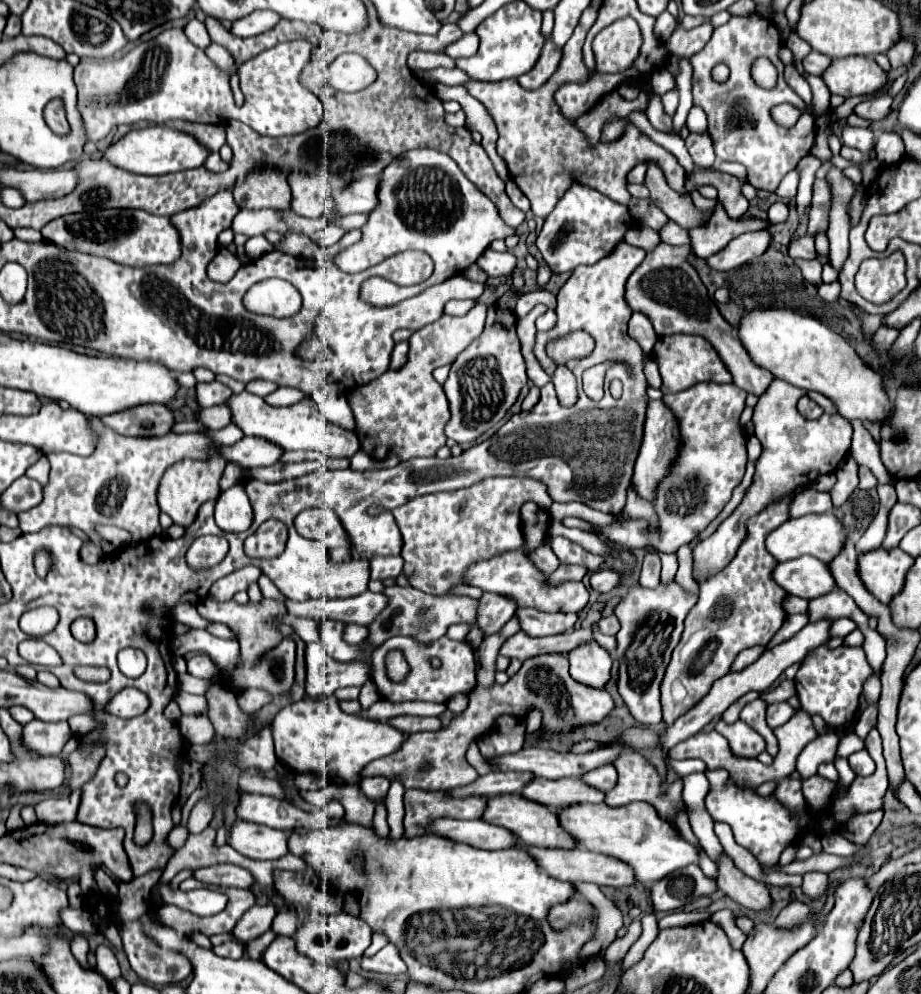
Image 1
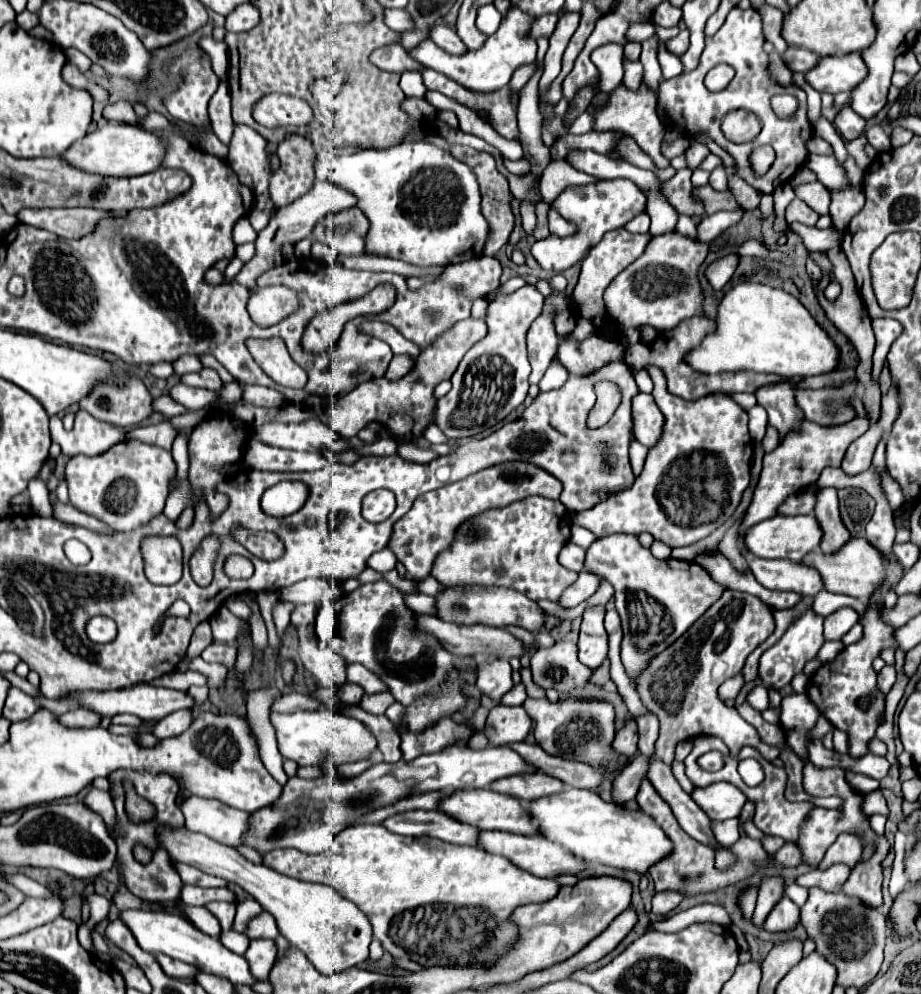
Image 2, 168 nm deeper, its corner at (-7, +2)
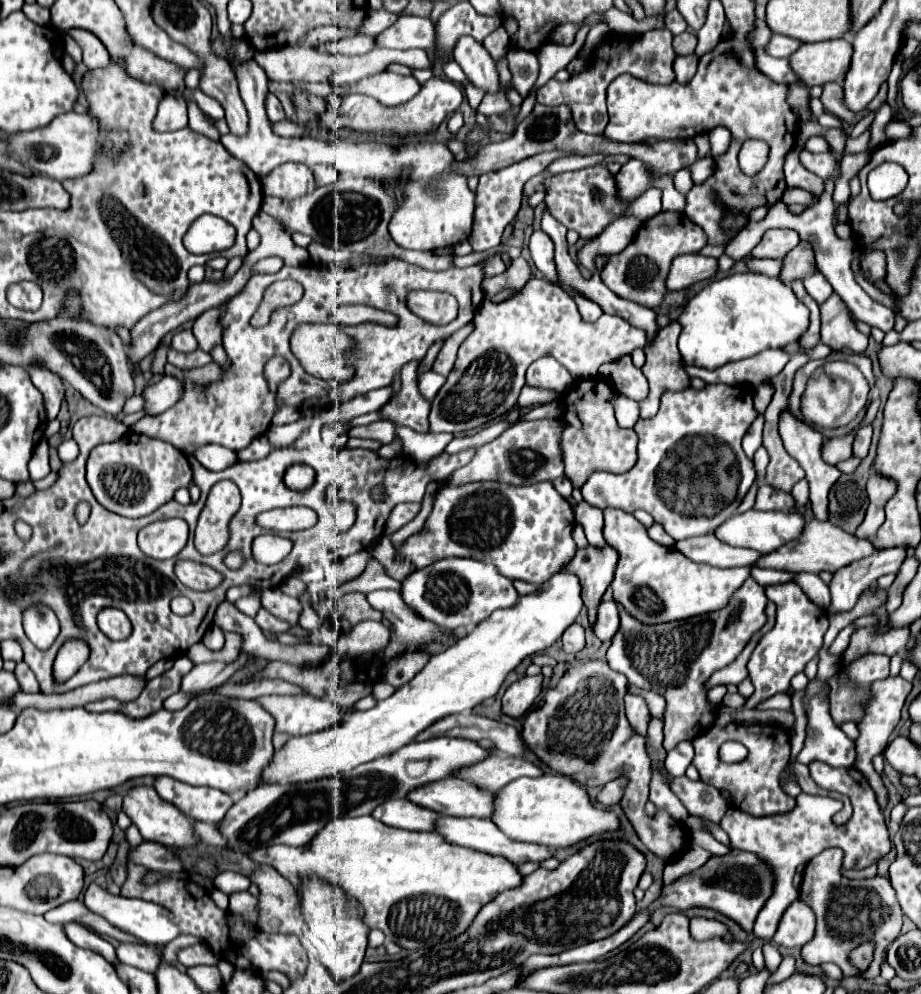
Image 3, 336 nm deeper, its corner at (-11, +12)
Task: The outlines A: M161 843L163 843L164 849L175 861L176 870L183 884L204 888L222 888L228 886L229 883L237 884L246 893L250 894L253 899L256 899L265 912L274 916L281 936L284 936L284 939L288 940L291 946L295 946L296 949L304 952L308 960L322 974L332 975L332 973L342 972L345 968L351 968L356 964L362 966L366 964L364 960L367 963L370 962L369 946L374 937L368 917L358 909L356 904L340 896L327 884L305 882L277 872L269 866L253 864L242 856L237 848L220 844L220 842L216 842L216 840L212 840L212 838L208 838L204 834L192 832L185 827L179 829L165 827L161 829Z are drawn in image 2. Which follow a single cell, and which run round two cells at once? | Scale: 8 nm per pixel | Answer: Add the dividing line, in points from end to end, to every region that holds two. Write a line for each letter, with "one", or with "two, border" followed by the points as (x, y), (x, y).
A: two, border (175, 862), (181, 861), (193, 865), (203, 871), (223, 877), (229, 882)

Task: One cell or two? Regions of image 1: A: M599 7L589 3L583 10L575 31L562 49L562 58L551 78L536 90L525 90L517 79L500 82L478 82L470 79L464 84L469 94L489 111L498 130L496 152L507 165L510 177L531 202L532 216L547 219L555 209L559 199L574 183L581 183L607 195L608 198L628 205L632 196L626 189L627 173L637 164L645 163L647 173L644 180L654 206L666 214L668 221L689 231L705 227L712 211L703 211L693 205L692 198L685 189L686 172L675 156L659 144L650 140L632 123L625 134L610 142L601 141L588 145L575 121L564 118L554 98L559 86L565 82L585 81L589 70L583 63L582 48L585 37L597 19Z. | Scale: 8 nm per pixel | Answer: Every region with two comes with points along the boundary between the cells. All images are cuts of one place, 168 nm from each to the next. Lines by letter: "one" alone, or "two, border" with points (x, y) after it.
A: two, border (644, 162), (653, 160), (661, 168), (666, 182), (673, 189), (678, 193), (688, 194)

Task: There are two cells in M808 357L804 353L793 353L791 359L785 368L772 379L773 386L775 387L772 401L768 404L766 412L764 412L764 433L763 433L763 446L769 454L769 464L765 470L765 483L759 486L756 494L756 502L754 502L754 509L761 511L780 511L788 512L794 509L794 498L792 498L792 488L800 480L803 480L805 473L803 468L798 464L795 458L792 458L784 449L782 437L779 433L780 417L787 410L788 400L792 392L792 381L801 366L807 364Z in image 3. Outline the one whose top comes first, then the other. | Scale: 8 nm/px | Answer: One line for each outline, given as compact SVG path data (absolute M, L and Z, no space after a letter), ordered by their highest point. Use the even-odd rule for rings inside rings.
M804 353L791 354L789 363L787 363L785 368L772 379L775 391L772 401L770 401L770 404L768 404L766 412L764 412L763 415L766 421L763 428L763 446L766 448L769 454L769 464L765 470L765 483L769 484L769 486L772 486L772 489L780 490L784 493L791 493L792 488L796 485L796 483L798 483L800 480L803 480L805 477L804 470L800 464L798 464L798 461L796 461L795 458L792 458L792 456L790 456L790 454L788 454L788 452L786 452L784 449L782 437L780 437L779 433L779 423L781 415L784 413L784 410L787 410L789 404L788 396L790 396L790 393L792 392L792 381L794 380L796 371L798 371L801 366L805 366L807 361L808 357Z
M766 483L759 486L755 501L756 510L788 512L794 509L792 493L772 489L772 486Z

